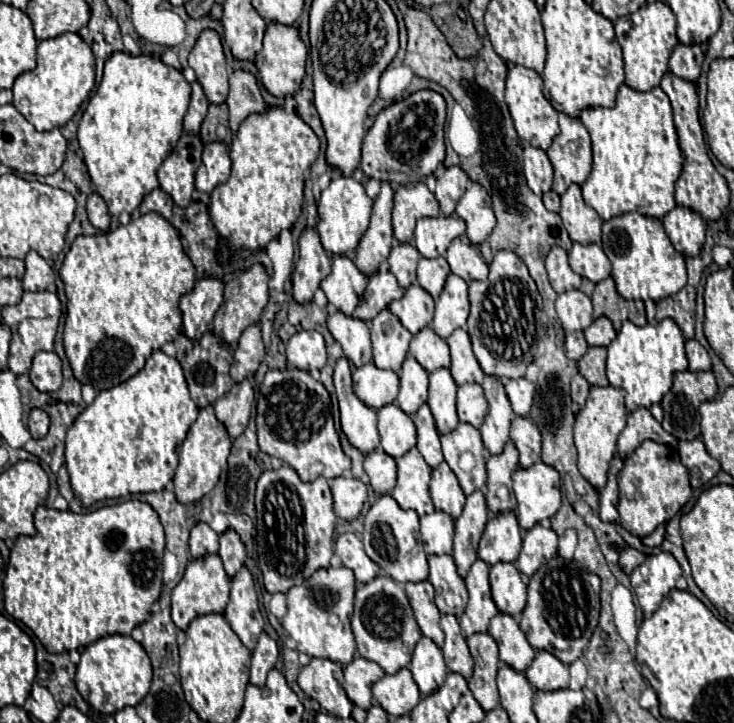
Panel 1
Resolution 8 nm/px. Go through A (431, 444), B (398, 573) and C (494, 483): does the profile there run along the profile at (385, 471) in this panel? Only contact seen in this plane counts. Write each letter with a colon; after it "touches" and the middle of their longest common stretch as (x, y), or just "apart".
A: apart
B: touches (383, 494)
C: apart

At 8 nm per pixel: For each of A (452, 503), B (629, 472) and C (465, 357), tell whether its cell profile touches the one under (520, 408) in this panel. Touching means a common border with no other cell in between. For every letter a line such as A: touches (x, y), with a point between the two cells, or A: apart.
A: apart
B: apart
C: apart

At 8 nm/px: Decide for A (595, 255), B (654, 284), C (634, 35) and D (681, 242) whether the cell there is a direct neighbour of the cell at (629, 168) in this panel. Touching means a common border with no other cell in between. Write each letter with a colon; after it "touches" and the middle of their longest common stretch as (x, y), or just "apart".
A: apart
B: touches (634, 212)
C: touches (639, 90)
D: touches (668, 212)

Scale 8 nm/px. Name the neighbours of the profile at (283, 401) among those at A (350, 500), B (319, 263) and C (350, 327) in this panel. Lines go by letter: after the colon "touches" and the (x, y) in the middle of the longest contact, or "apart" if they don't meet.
A: touches (336, 476)
B: apart
C: apart

